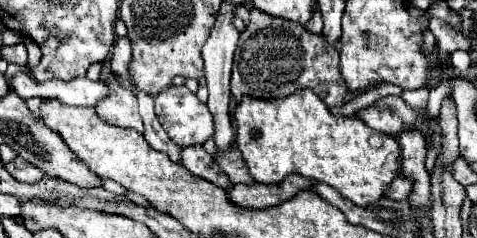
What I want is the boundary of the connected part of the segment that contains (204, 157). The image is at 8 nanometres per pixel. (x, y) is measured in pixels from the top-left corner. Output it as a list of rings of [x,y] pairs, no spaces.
[[[185,146],[179,148],[181,152],[181,164],[195,176],[205,178],[209,182],[215,182],[221,188],[229,188],[231,182],[227,174],[221,172],[221,168],[215,164],[213,156],[203,150],[203,146]]]

